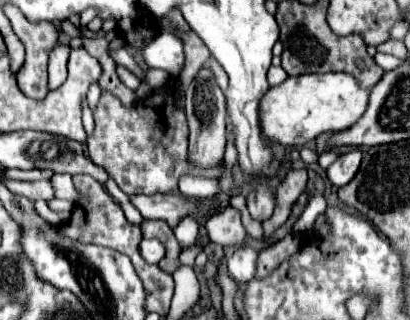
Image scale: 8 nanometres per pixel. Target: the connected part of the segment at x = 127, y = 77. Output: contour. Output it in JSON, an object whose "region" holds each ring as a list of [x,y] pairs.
{"region":[[[117,66],[117,74],[119,74],[121,82],[123,82],[125,86],[129,86],[131,90],[135,90],[135,88],[141,84],[141,80],[139,80],[129,68],[125,68],[125,66]]]}

